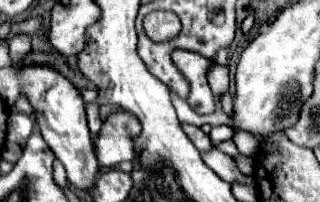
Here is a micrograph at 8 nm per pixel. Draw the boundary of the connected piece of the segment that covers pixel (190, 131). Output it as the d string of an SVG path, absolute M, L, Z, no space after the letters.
M184 124L184 132L186 132L188 136L192 136L192 142L194 142L194 146L196 146L200 152L206 152L211 149L210 138L201 128Z

